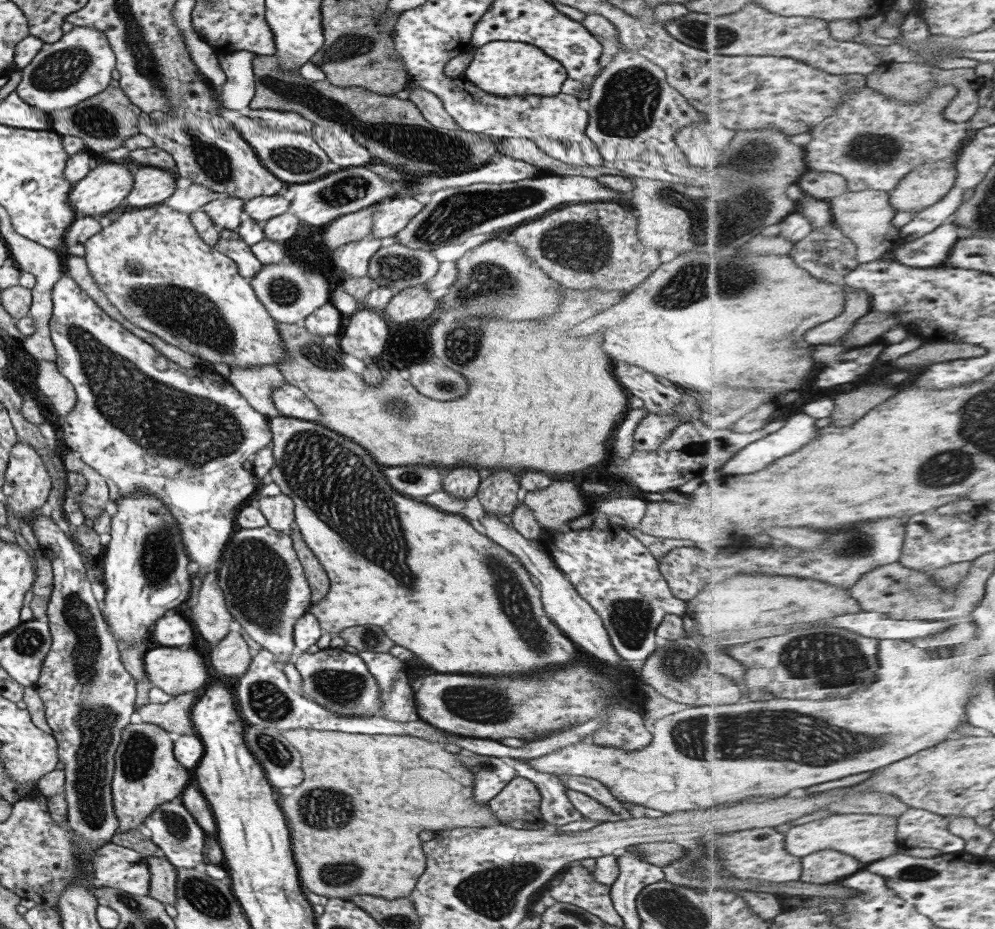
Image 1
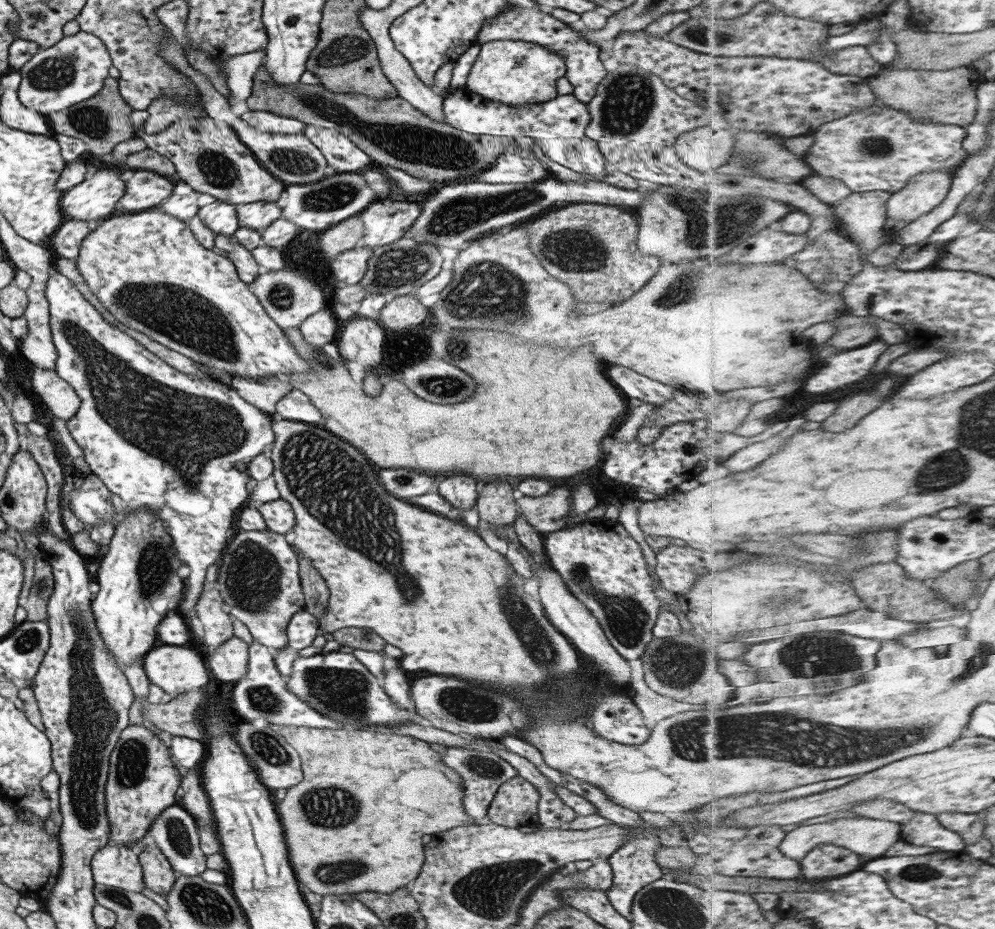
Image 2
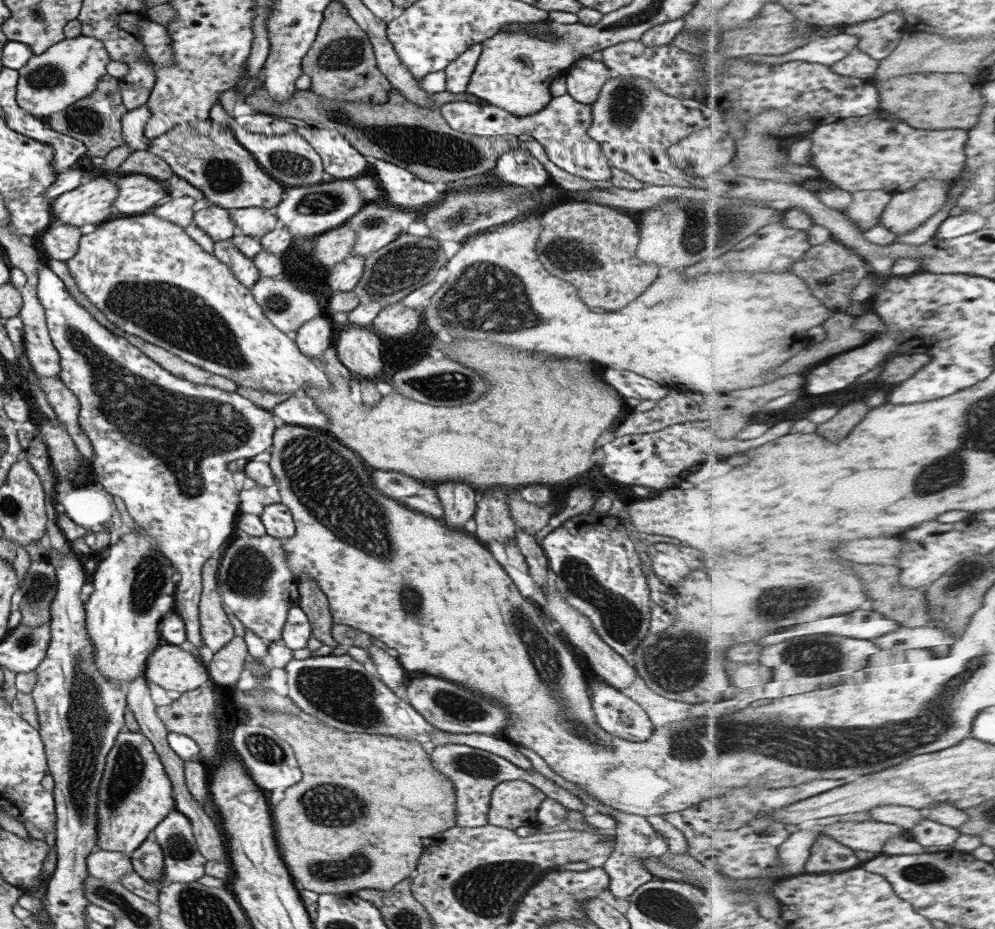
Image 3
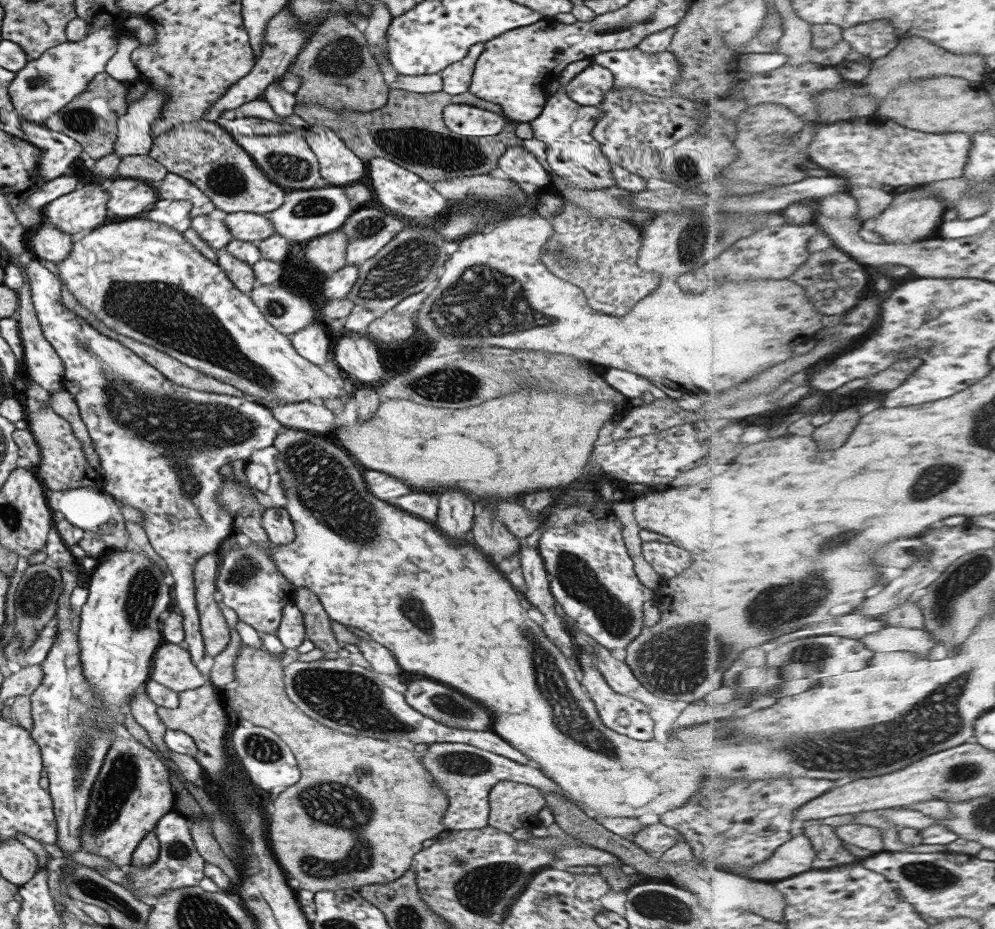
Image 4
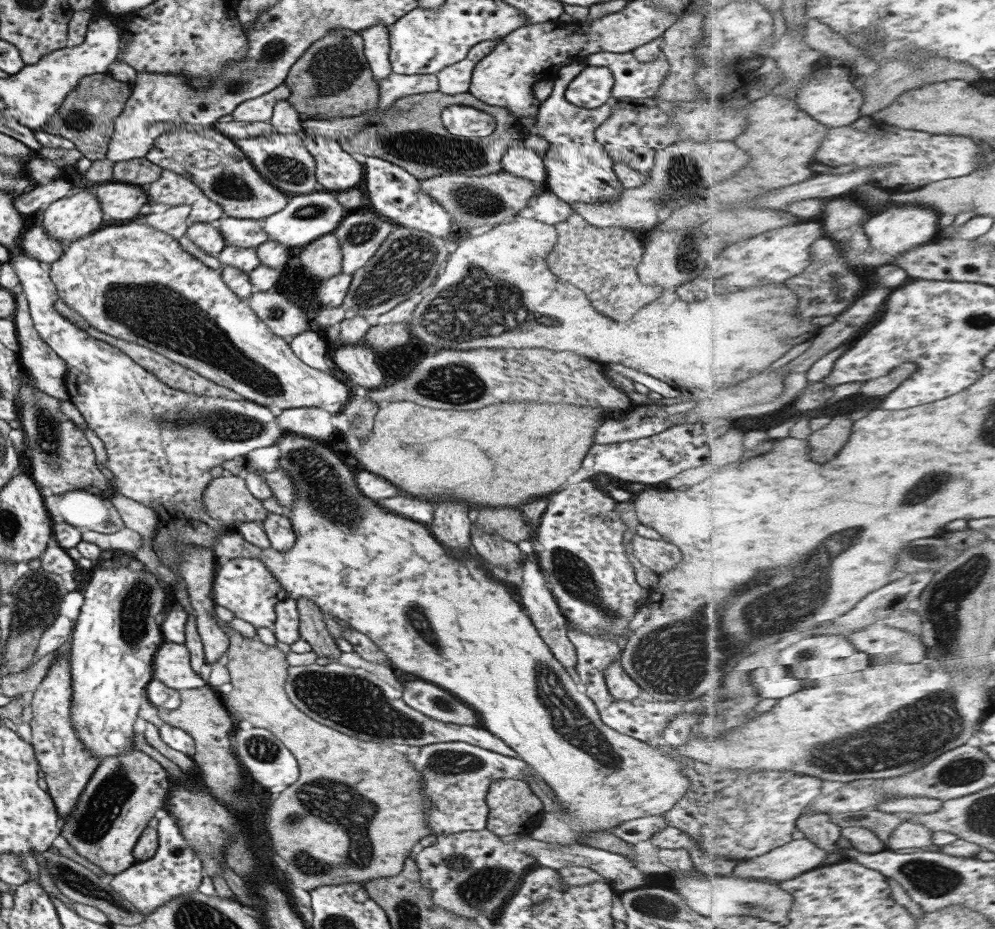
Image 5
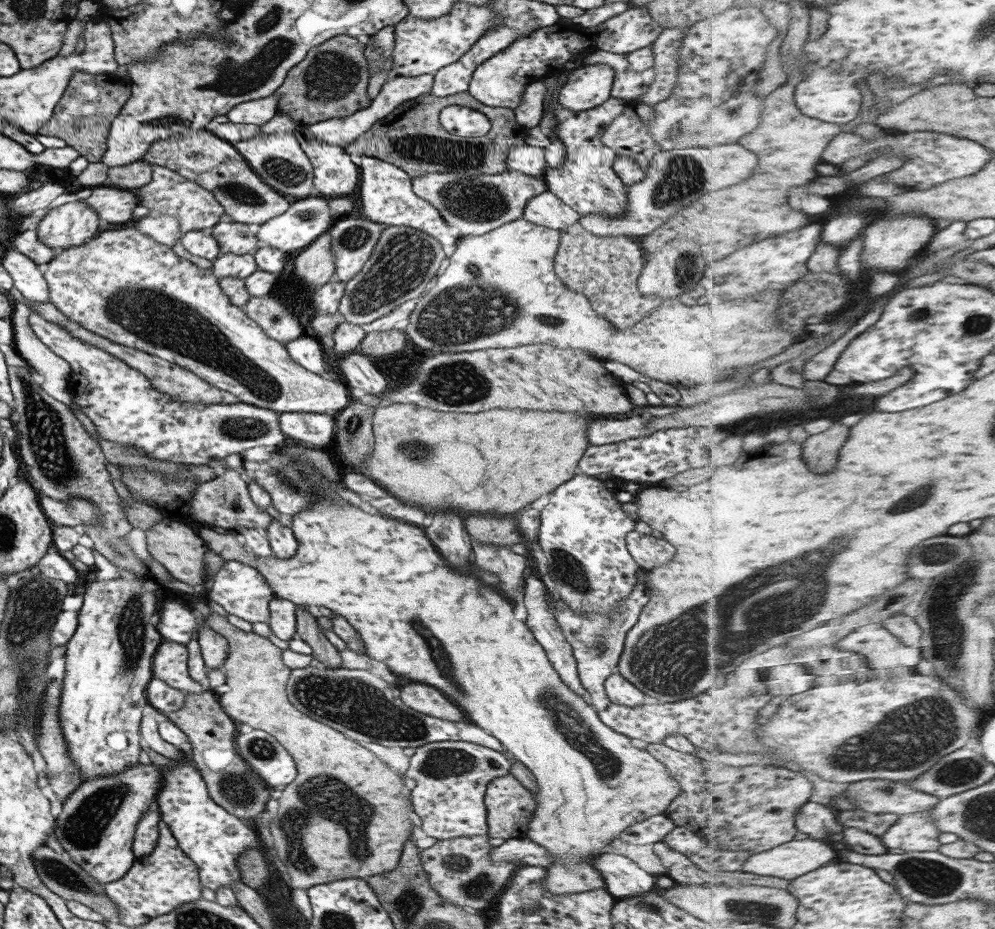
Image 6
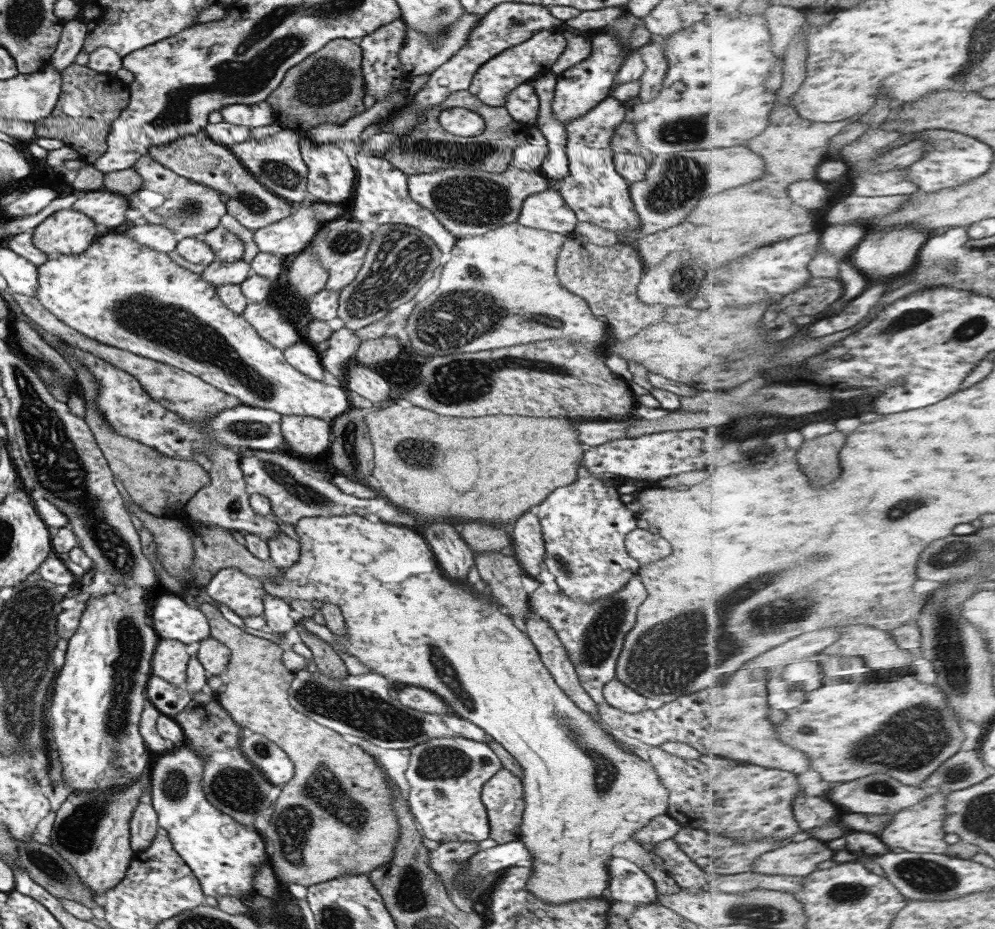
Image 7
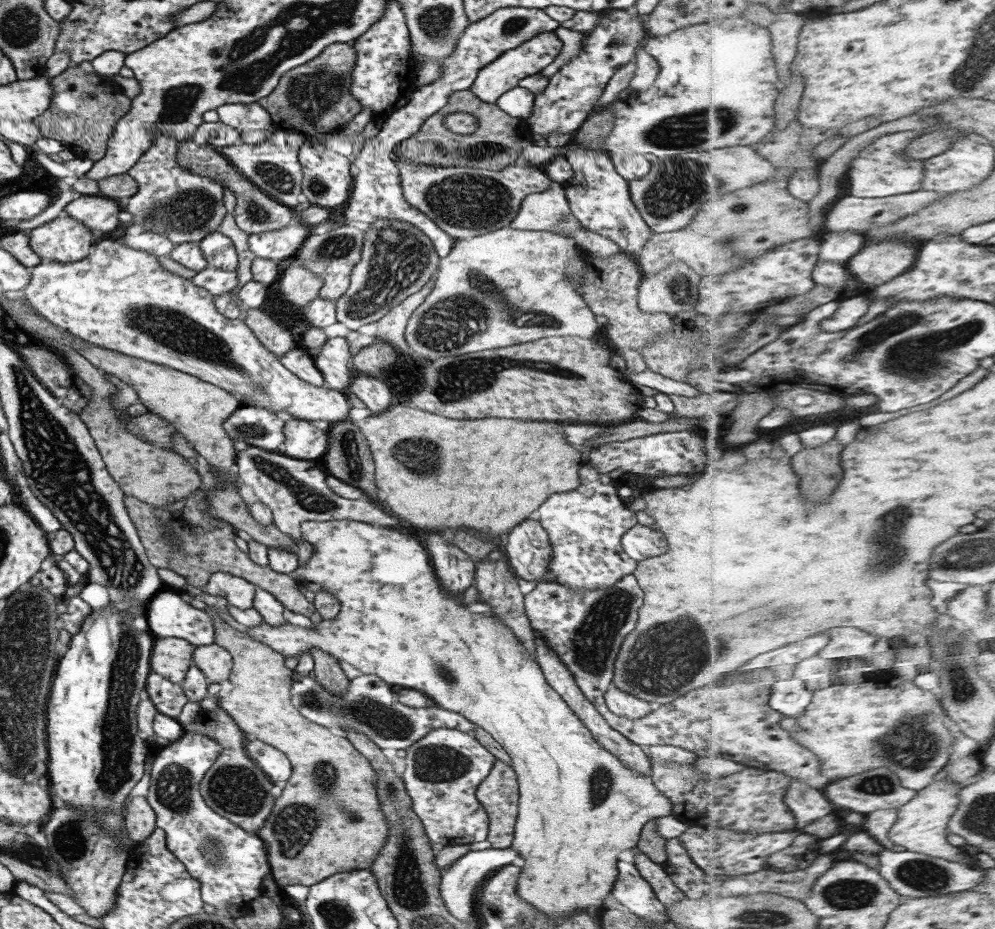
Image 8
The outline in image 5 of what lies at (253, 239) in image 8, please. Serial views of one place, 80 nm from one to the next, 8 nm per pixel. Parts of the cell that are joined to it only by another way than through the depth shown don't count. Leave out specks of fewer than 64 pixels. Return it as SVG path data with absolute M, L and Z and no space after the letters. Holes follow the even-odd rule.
M321 190L311 194L288 195L286 205L262 221L263 232L267 234L267 239L280 242L289 250L291 248L301 249L316 238L332 233L348 213L335 200L336 195L336 192Z

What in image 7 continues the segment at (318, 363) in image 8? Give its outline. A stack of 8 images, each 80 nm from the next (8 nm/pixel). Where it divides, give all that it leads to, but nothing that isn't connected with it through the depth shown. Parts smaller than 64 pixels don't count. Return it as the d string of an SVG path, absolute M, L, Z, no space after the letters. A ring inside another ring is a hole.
M341 327L337 331L333 331L327 339L327 353L320 357L320 363L324 370L327 370L335 380L340 381L346 364L353 360L355 348L360 344L357 336L353 331Z

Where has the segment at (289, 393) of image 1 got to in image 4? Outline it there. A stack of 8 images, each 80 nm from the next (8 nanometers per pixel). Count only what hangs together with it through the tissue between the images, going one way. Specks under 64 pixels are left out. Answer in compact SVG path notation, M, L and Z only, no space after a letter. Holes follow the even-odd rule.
M290 402L271 408L270 411L283 428L302 430L301 432L324 437L335 428L334 414L321 403Z

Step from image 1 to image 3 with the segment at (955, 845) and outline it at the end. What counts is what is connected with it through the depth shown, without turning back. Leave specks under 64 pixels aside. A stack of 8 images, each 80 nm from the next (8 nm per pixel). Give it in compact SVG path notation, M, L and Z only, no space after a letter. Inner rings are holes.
M925 818L910 828L908 838L924 846L953 846L959 838L960 830L952 826Z

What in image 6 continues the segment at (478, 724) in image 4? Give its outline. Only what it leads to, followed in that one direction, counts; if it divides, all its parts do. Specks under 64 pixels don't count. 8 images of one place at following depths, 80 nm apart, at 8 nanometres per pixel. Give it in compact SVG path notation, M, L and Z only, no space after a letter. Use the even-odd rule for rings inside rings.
M409 683L399 689L402 704L414 712L451 722L467 720L465 714L455 704L451 704L435 687Z

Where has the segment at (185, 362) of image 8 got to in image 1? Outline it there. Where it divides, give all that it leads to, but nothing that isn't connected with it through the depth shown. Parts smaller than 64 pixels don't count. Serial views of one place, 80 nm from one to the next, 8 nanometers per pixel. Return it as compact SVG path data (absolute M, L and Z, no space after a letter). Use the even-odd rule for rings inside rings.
M159 203L143 209L131 209L114 221L104 222L101 230L84 243L88 273L103 292L105 300L133 325L162 338L200 358L204 365L226 364L243 368L275 365L286 359L273 320L255 297L251 285L239 276L235 263L197 235L187 213Z

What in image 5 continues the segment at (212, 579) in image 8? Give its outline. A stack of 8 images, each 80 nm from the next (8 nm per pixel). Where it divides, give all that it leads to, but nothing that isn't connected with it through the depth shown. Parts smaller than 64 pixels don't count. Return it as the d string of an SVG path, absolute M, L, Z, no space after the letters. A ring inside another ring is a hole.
M230 558L222 564L217 564L212 580L212 594L215 605L223 606L230 610L235 618L244 620L252 624L255 628L271 629L275 622L274 608L278 602L286 599L283 587L276 581L275 577L269 572L268 568L259 559L255 558Z

